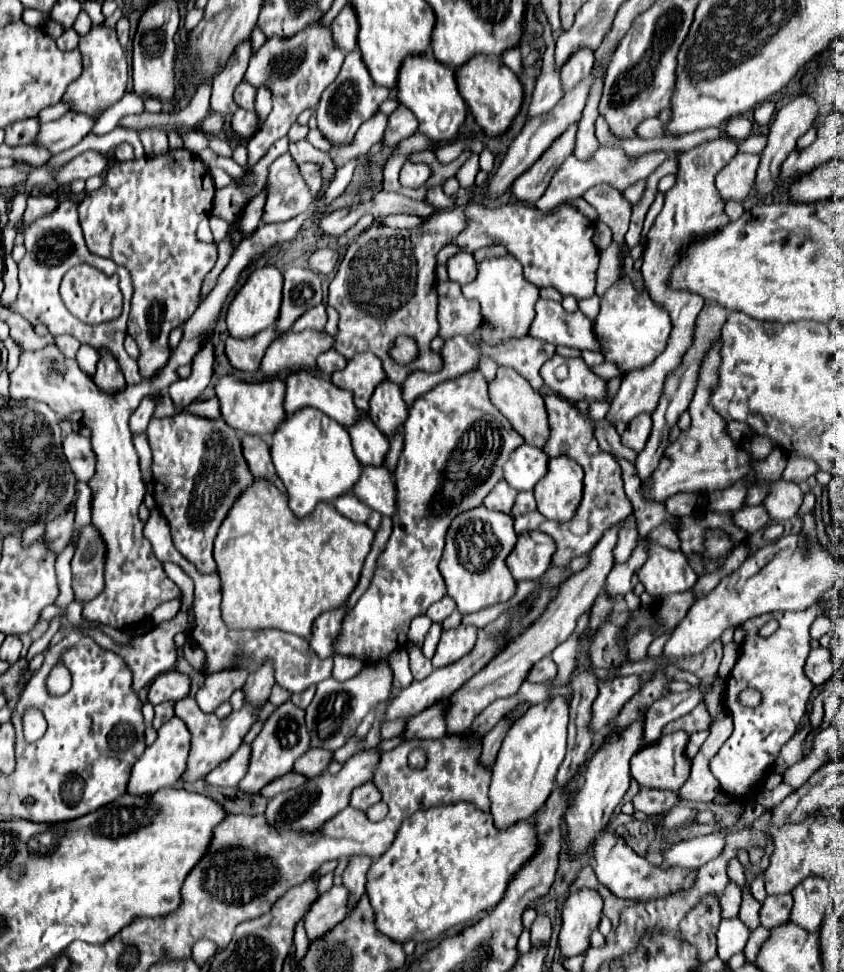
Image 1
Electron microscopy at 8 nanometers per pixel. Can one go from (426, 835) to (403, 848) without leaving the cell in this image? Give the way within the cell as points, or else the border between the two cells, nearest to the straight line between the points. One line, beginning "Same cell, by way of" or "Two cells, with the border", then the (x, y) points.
Same cell, by way of (415, 842)

